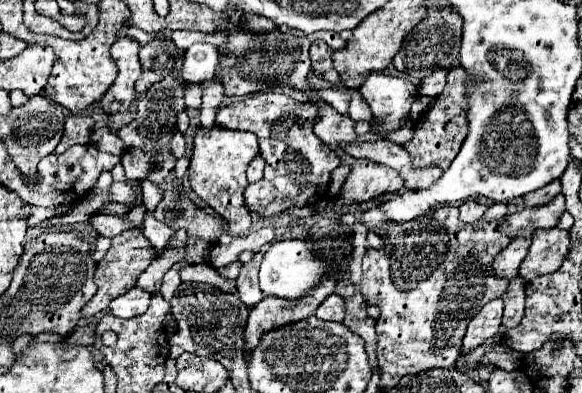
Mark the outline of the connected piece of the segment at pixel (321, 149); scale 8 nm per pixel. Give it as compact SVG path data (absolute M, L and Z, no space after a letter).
M273 92L253 94L253 96L247 96L245 100L239 100L239 102L233 102L229 106L219 108L219 112L215 116L217 126L229 128L229 130L247 130L259 138L259 150L261 150L261 156L265 160L267 172L265 172L263 180L247 186L247 190L245 190L247 208L257 210L261 216L269 218L269 216L281 214L289 206L309 206L309 204L315 204L315 202L327 198L327 184L329 184L331 172L341 164L341 160L331 148L327 148L327 144L323 144L313 134L317 114L319 114L317 102L297 102L297 100L291 100L291 96L273 94Z

